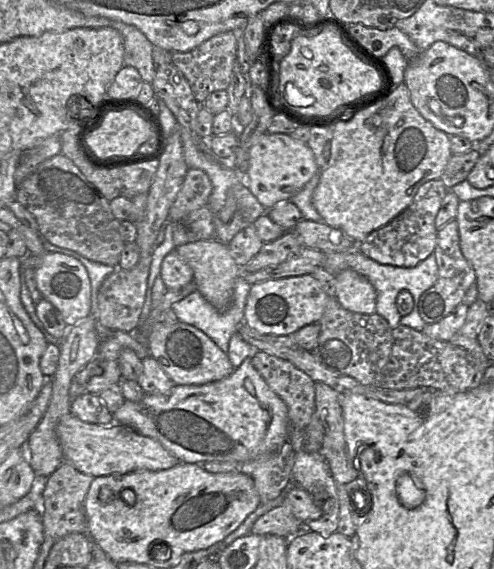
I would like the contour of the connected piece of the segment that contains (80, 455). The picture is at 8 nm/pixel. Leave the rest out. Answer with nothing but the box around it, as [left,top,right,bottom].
[57,413,180,477]

